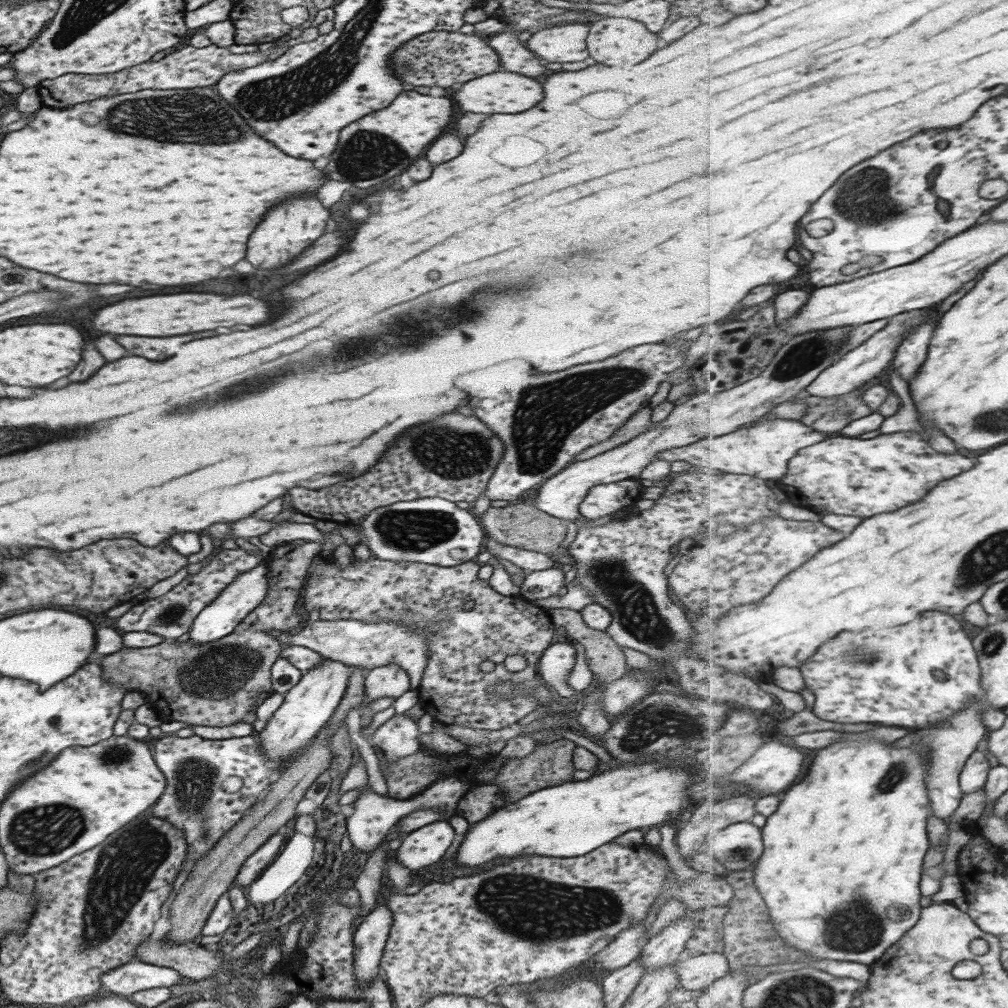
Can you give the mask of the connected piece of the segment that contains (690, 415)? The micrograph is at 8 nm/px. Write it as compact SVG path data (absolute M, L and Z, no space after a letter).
M844 326L837 330L817 330L809 334L799 334L777 351L765 372L743 383L743 386L729 386L723 378L717 381L716 389L702 389L690 400L675 405L674 409L653 427L635 438L602 452L600 455L572 462L554 476L546 478L533 494L531 504L553 518L565 523L580 516L578 504L592 486L607 484L625 479L637 478L639 474L656 460L662 450L687 446L692 442L707 437L720 437L739 430L749 422L765 416L777 405L795 399L799 392L805 391L824 370L829 369L841 358L841 346L855 331L854 326Z

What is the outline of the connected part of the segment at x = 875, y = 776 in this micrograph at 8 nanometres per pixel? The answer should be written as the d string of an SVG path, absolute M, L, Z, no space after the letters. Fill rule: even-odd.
M877 738L867 742L841 740L816 752L815 760L810 766L807 776L785 794L785 798L780 802L781 806L768 818L766 826L762 829L765 851L754 867L755 886L768 904L777 933L784 938L787 946L819 960L851 961L871 966L881 959L887 948L899 942L904 934L917 924L922 913L923 895L920 884L925 874L923 862L932 846L927 830L929 808L932 804L926 785L929 776L928 758L925 752L916 746L895 748L895 744L887 744Z

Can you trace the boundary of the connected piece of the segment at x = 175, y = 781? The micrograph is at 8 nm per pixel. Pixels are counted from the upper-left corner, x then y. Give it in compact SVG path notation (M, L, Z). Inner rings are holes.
M173 734L160 736L153 744L153 762L165 776L165 792L147 812L155 818L165 818L171 826L185 834L187 857L183 861L181 874L189 869L205 852L223 837L249 810L256 799L273 781L274 768L262 753L257 735L222 740L203 739L197 735L179 738ZM227 776L237 776L242 786L236 792L225 792L221 782Z

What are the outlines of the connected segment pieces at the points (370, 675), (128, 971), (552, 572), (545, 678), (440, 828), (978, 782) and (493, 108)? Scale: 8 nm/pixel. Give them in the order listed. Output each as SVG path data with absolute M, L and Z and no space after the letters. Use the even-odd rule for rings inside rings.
M398 664L376 666L365 671L364 699L358 708L362 718L360 721L361 729L371 722L371 714L366 708L366 704L370 700L383 697L396 699L407 690L410 690L409 675Z
M133 960L103 973L100 986L107 992L126 997L140 990L178 985L180 978L180 974L171 968Z
M555 567L547 570L525 572L518 596L527 600L549 598L557 595L557 590L563 588L563 573Z
M559 641L550 644L536 662L537 676L562 700L574 696L574 690L566 681L575 664L574 652L572 642Z
M437 820L418 830L407 833L401 846L391 852L389 859L396 860L409 871L417 871L435 864L453 840L453 828L447 821Z
M988 748L984 751L977 749L969 757L960 776L960 785L965 795L986 786L993 765L993 758L990 757Z
M495 72L495 74L485 74L481 78L473 78L465 82L455 94L453 100L463 112L481 112L481 114L515 114L531 108L541 100L541 84L535 82L533 78L515 74L515 72Z

